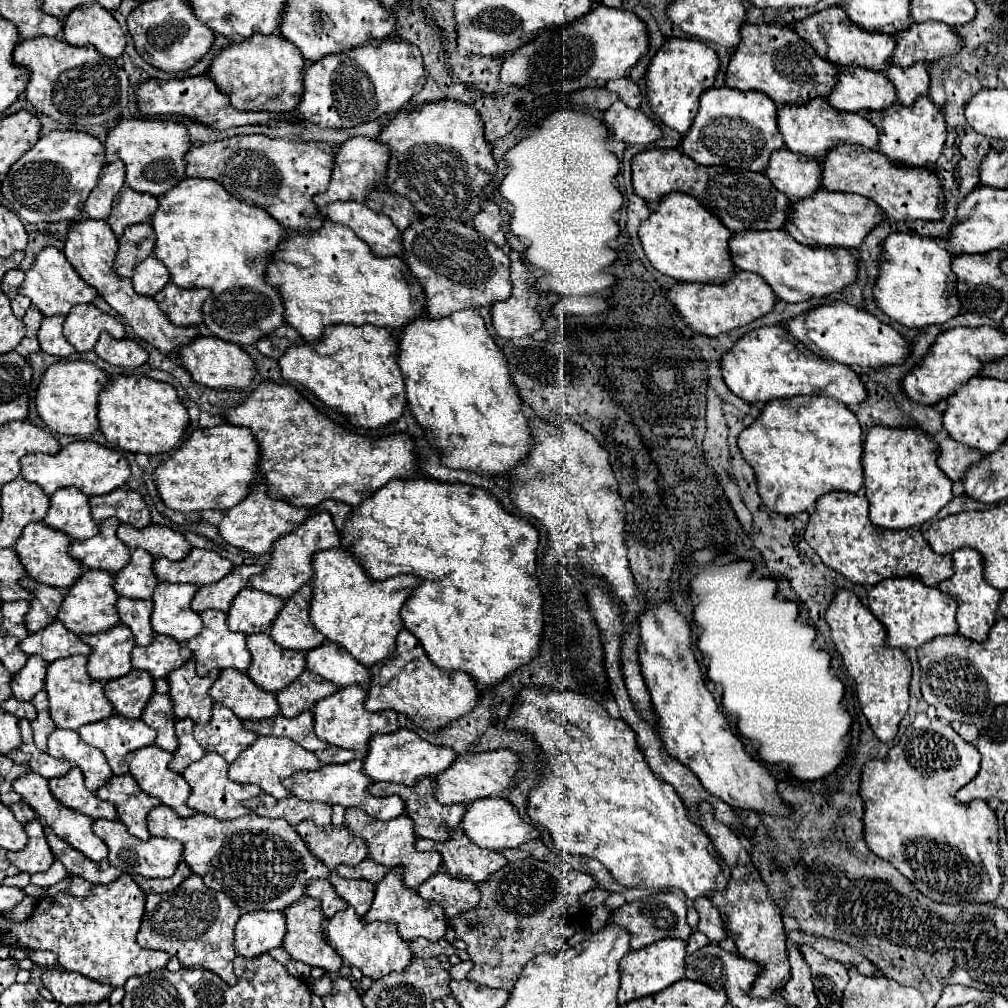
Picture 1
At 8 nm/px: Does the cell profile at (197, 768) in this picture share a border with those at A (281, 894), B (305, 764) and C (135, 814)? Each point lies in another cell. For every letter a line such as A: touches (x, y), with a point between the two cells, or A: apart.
A: touches (221, 819)
B: touches (240, 782)
C: apart

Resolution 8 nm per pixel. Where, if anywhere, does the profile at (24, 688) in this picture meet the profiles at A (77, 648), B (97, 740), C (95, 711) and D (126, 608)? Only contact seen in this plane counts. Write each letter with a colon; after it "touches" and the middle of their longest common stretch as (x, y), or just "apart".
A: touches (41, 657)
B: apart
C: touches (45, 677)
D: apart

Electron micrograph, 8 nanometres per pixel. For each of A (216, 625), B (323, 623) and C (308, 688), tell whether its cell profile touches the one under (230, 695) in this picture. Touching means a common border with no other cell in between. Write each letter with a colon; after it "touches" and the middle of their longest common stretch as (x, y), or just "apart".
A: touches (232, 668)
B: apart
C: touches (277, 704)

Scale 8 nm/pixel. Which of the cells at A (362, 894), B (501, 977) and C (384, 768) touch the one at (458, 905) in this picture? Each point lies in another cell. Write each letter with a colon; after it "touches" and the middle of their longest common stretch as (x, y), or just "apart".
A: apart
B: touches (471, 907)
C: apart

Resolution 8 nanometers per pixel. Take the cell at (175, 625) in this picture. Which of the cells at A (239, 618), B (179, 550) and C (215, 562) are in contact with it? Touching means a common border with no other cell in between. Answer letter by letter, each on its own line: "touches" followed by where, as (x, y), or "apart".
A: apart
B: apart
C: touches (179, 582)

